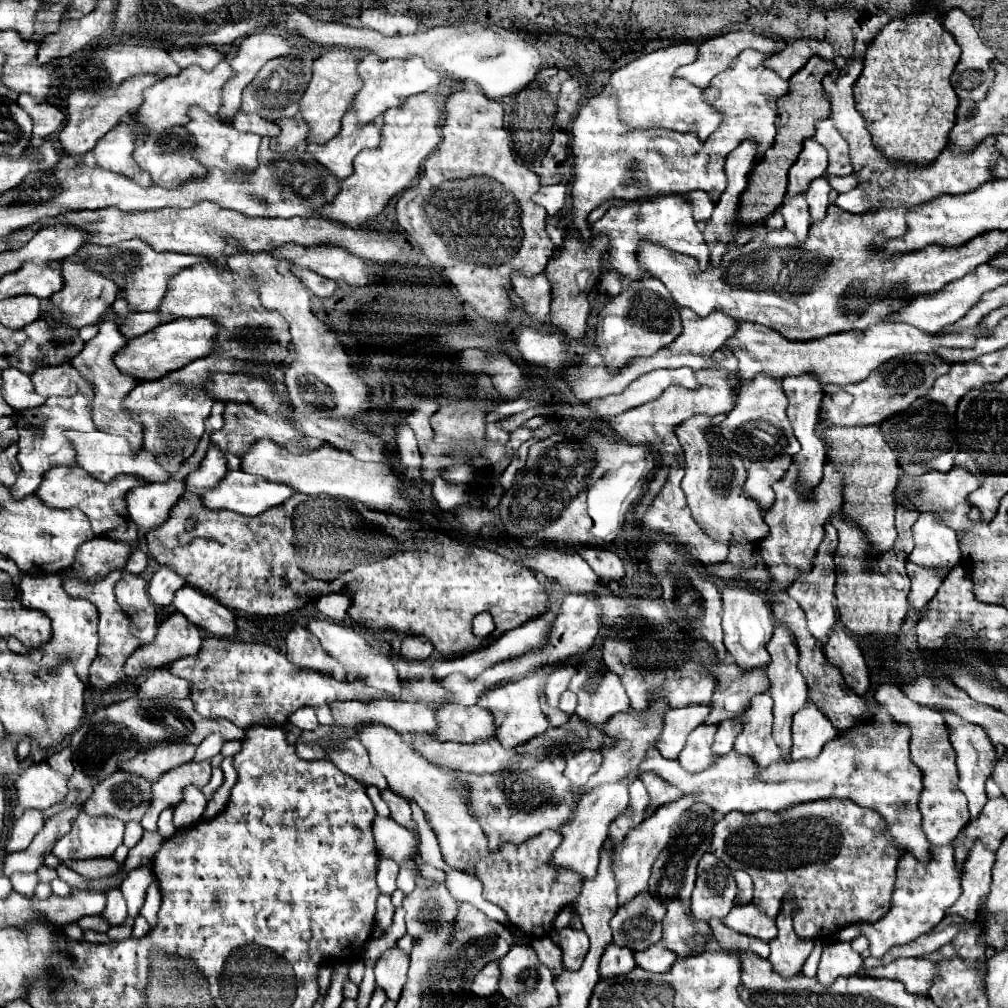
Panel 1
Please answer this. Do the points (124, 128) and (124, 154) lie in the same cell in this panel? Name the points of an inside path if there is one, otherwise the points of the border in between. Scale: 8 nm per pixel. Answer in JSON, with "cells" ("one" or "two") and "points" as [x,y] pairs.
{"cells":"one","points":[[122,141]]}

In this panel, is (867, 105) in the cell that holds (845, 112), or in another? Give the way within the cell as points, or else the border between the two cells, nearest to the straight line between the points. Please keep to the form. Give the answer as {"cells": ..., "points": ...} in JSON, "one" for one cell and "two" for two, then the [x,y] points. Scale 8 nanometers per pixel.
{"cells":"two","points":[[863,59],[862,72],[859,74],[858,80],[853,84],[855,106],[866,120],[876,149],[881,151],[886,157]]}

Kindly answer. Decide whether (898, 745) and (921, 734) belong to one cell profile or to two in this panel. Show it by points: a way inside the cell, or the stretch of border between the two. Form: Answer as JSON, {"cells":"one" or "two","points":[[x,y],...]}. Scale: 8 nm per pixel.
{"cells":"two","points":[[875,702],[883,703],[887,707],[887,712],[896,721],[905,723],[910,728],[910,759],[923,775],[923,789],[918,803],[922,821]]}

